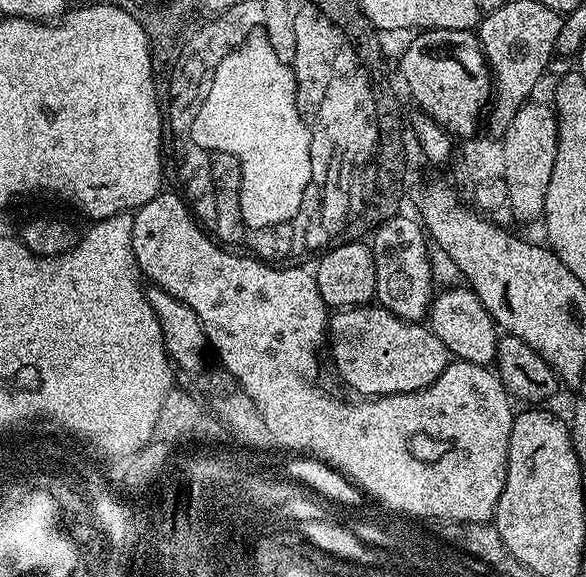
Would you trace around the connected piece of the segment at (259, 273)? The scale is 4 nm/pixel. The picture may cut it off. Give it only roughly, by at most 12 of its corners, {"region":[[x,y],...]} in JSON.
{"region":[[181,194],[135,210],[274,446],[412,513],[494,517],[513,398],[453,360],[351,405],[316,386],[312,281],[219,250]]}

